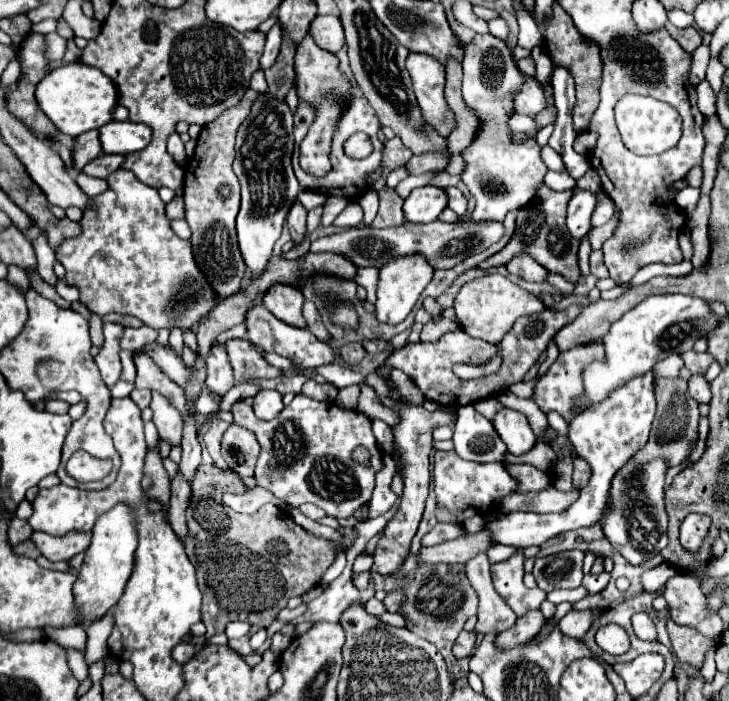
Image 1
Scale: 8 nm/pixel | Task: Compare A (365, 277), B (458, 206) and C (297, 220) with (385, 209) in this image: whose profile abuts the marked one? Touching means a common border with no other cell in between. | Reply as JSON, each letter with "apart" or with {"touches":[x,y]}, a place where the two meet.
{"A":"apart","B":"apart","C":"apart"}

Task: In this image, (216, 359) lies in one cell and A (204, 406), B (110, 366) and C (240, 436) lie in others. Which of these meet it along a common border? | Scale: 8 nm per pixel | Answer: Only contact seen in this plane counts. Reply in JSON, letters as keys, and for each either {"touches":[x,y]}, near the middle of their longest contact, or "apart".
{"A":{"touches":[212,393]},"B":"apart","C":"apart"}

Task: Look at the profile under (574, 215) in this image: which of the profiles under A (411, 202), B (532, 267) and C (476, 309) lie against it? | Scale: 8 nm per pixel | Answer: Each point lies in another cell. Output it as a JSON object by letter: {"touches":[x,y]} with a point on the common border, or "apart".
{"A":"apart","B":"apart","C":"apart"}

